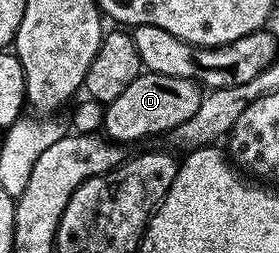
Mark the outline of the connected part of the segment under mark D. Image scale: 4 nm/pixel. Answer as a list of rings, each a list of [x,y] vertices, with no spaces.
[[[142,73],[115,97],[103,111],[103,135],[104,138],[122,145],[137,143],[140,139],[149,139],[152,135],[164,136],[174,131],[183,121],[188,121],[201,104],[203,91],[198,84],[191,79],[183,77],[167,77],[166,75],[154,75]]]

